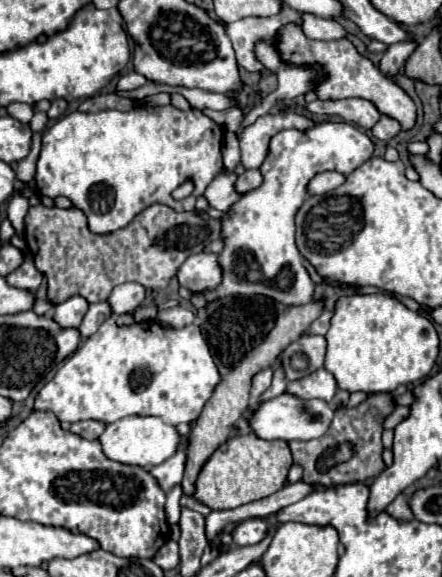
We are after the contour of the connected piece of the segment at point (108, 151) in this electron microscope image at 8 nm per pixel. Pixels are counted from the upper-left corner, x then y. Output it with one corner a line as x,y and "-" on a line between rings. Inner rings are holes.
165,105
135,107
131,111
73,111
43,131
43,147
35,173
37,191
39,195
47,195
51,199
59,195
69,197
71,203
87,215
89,229
93,233
111,233
121,229
153,203
163,203
175,211
193,211
195,199
219,173
223,173
221,137
223,127
205,117
199,109
179,111
173,105
-
187,179
193,181
193,193
181,201
175,201
171,193

